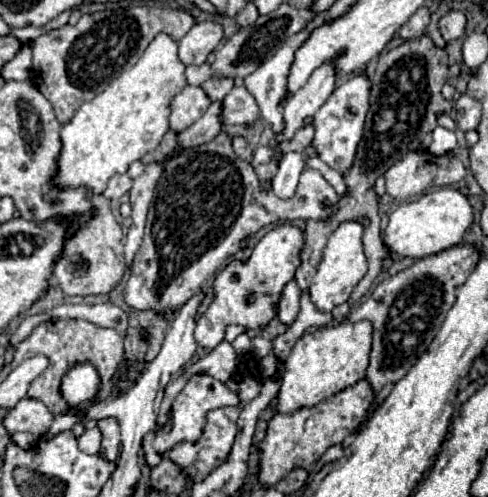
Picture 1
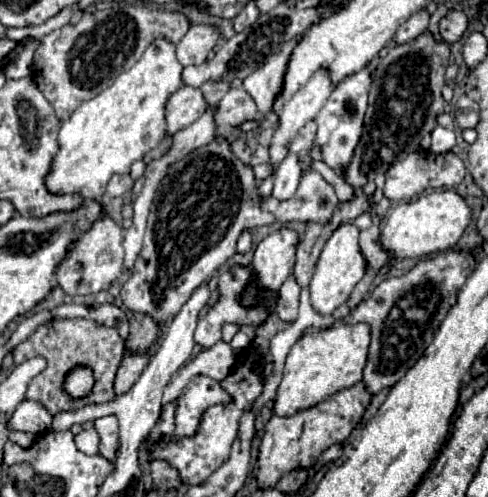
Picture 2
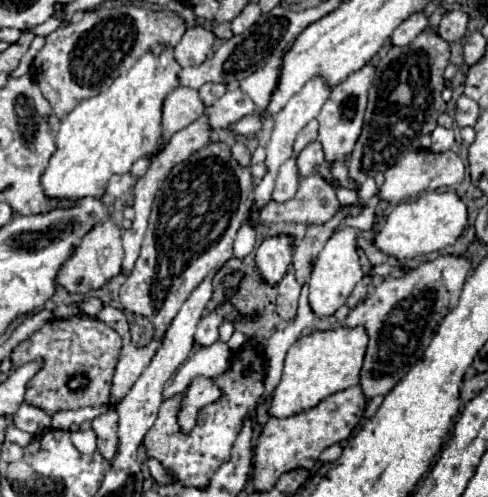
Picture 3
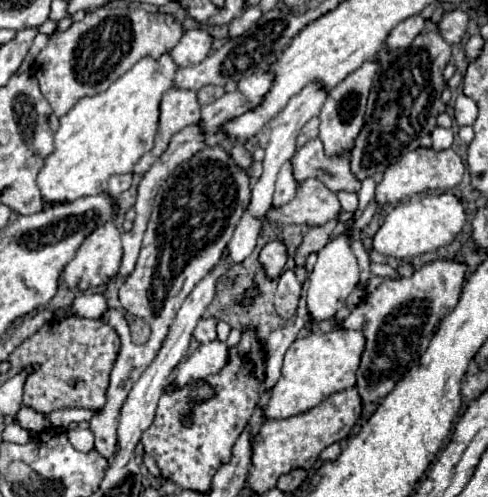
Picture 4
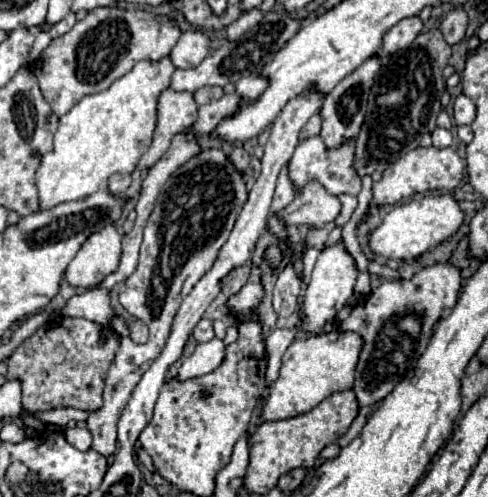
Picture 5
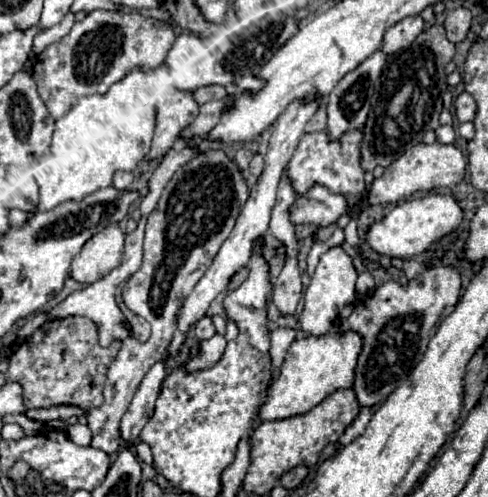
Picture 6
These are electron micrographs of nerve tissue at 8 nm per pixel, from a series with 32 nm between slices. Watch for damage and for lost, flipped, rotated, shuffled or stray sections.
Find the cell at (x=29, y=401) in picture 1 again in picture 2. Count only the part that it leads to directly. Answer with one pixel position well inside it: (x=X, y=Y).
(x=30, y=417)

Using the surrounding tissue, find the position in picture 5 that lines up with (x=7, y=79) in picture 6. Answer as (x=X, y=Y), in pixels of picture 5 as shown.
(x=10, y=77)

